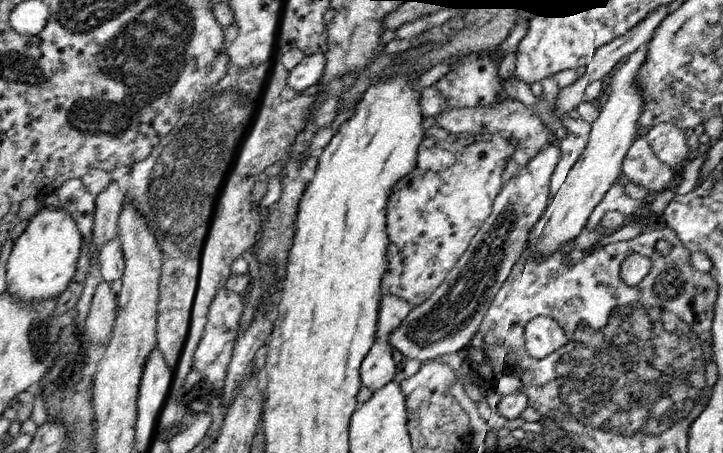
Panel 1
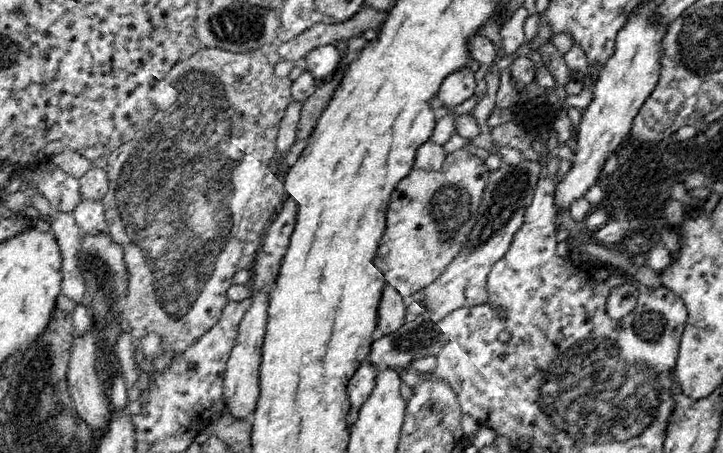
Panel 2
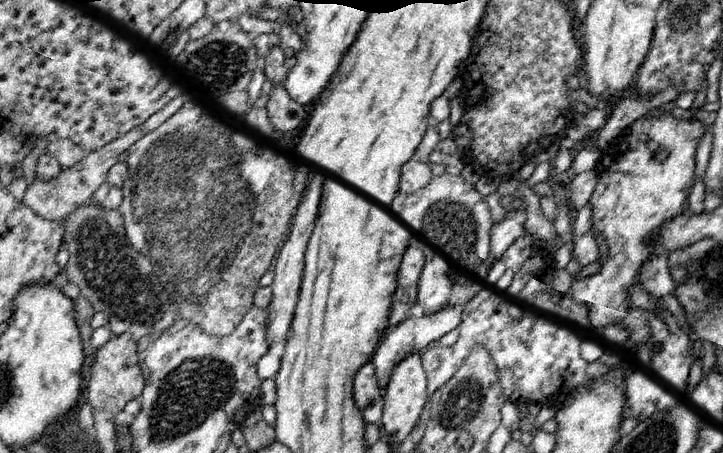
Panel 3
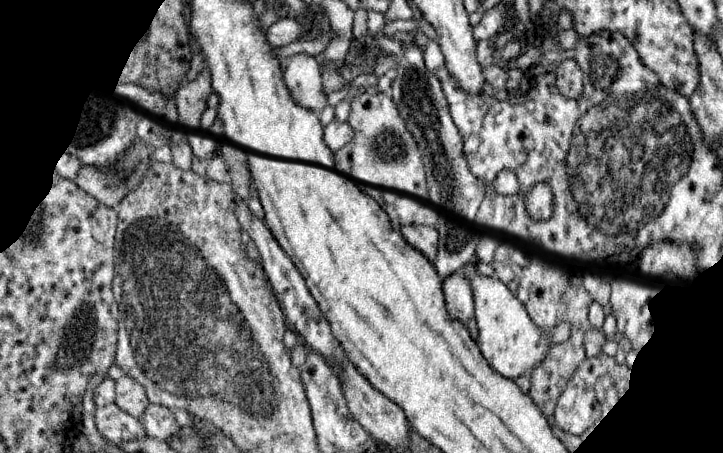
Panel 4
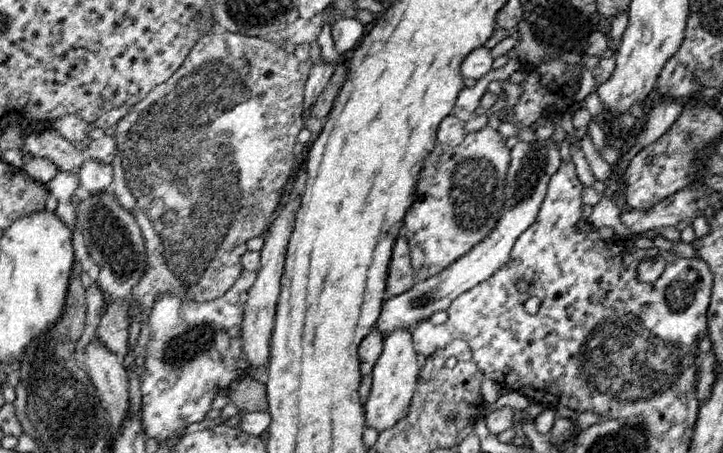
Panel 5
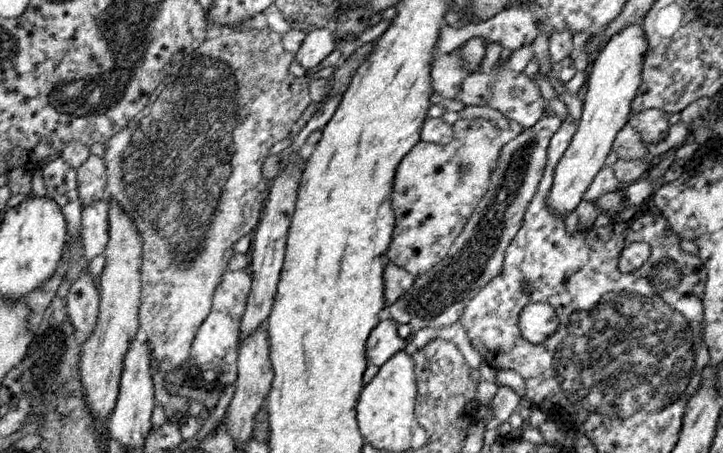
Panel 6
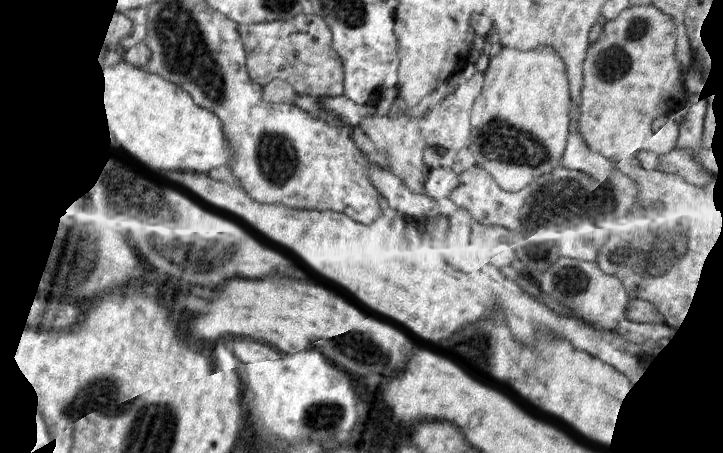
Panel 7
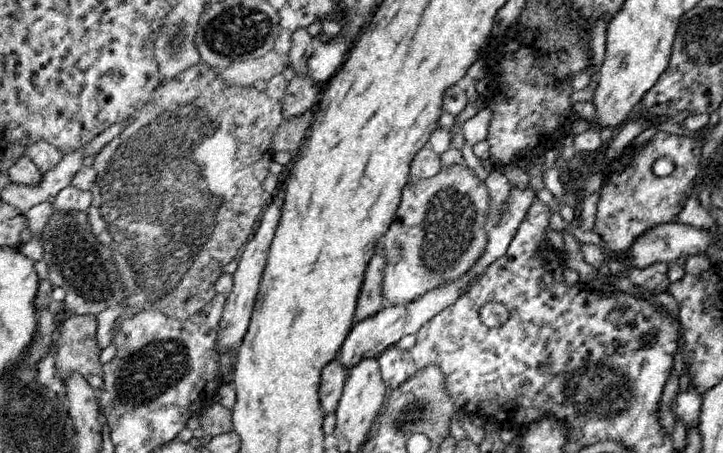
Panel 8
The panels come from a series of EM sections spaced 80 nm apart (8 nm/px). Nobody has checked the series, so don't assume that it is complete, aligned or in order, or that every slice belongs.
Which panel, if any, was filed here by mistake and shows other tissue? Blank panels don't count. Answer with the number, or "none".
7

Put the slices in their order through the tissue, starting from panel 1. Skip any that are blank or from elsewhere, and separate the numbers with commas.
1, 6, 4, 2, 5, 8, 3

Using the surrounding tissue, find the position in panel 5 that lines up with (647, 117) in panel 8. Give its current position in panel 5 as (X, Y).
(672, 83)

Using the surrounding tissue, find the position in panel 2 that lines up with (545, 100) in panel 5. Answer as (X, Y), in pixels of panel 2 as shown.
(526, 130)

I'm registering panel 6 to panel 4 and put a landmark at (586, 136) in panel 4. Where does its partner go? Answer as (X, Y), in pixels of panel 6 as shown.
(613, 310)

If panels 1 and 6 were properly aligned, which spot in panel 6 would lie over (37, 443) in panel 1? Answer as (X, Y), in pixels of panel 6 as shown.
(23, 422)

